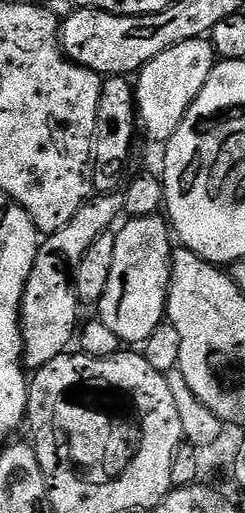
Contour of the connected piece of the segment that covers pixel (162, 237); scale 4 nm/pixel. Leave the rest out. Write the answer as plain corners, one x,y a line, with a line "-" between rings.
164,215
126,219
124,223
115,232
115,259
111,262
107,290
103,290
99,318
122,345
141,346
152,338
167,316
175,240

